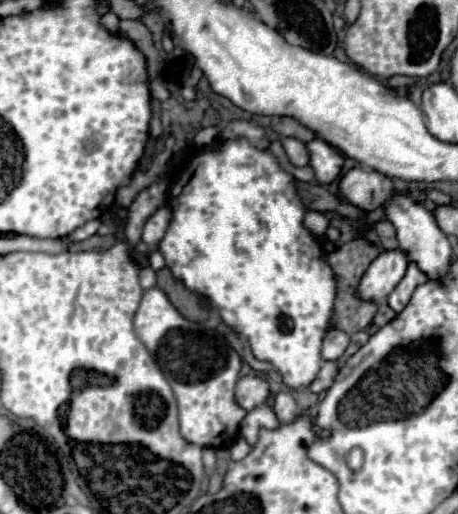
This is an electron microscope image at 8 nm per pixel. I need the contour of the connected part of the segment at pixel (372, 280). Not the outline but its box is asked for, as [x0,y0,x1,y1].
[358,250,408,302]

